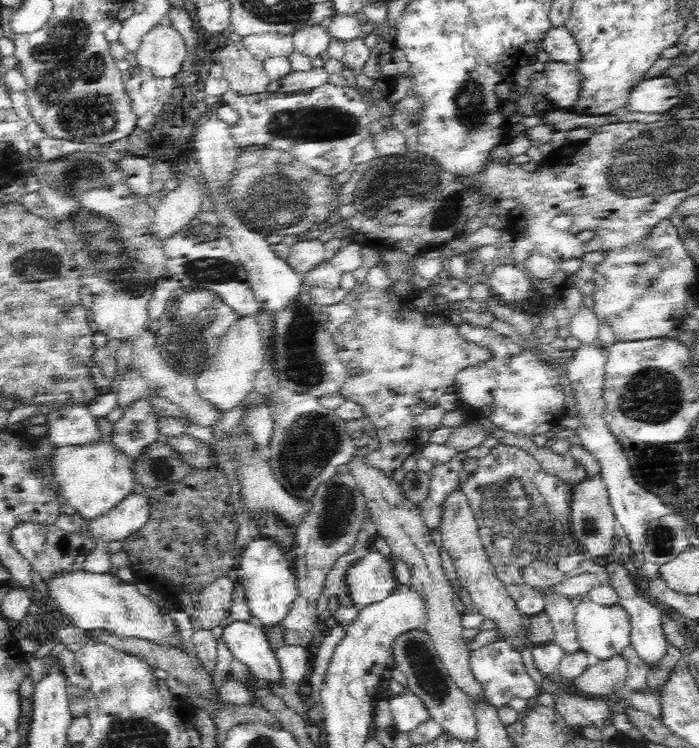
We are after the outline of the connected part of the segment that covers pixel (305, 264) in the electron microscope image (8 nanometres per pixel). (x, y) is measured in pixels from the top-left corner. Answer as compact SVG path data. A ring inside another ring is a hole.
M306 239L291 245L288 264L297 272L306 274L310 269L326 260L326 248L320 239Z

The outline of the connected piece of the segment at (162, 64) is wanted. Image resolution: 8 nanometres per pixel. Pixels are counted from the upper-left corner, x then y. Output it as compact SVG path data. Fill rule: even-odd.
M158 23L142 36L135 59L140 62L140 68L149 69L157 78L174 81L188 54L180 32L172 25Z

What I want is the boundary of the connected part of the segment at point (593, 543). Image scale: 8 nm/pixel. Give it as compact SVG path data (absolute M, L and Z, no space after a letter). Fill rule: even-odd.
M582 474L572 485L571 529L574 540L580 540L590 558L609 556L613 552L612 538L619 530L615 514L608 498L606 485L600 474Z

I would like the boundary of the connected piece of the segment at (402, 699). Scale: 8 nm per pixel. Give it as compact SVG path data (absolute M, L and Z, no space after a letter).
M409 690L400 696L389 698L389 707L398 732L410 732L431 718L422 700Z

